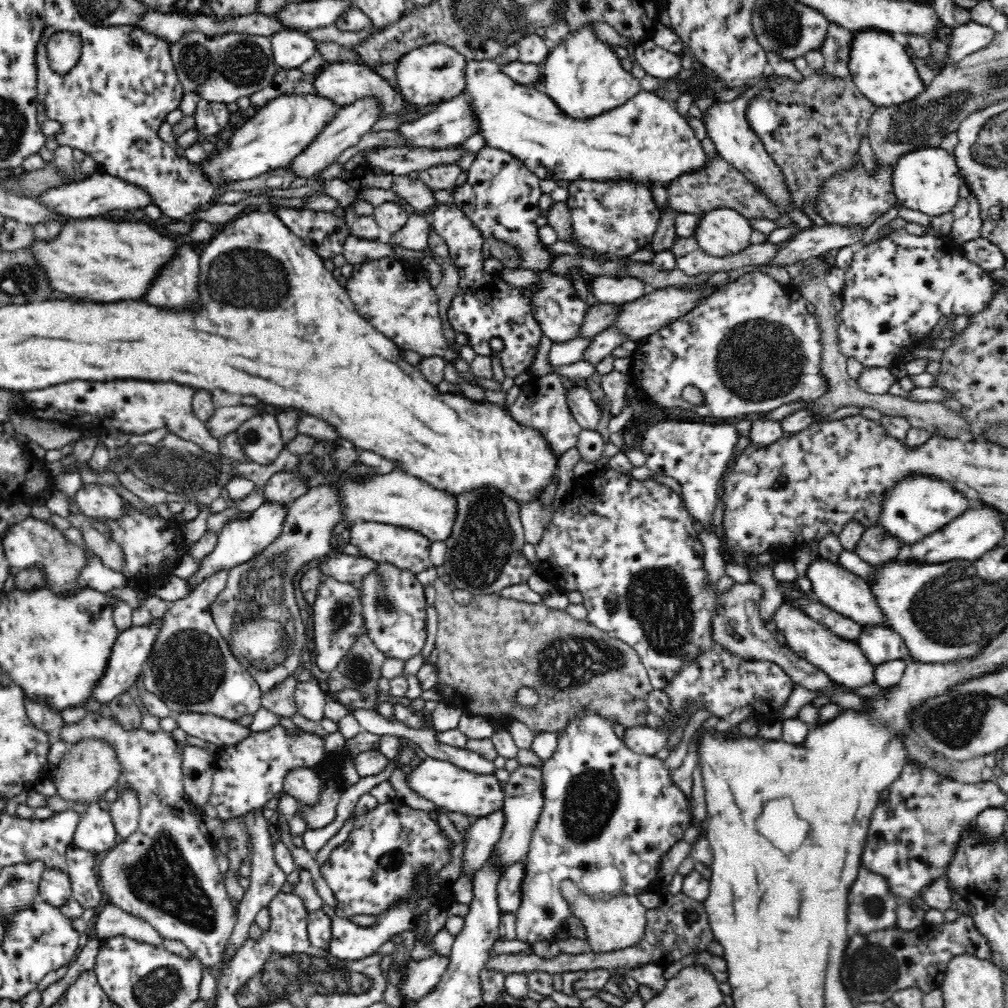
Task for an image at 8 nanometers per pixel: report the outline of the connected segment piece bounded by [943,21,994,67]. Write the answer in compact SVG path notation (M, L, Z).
M972 21L958 25L945 38L948 48L946 48L947 55L943 59L943 66L951 66L971 52L984 48L992 40L992 36L994 36L994 31L990 26L984 27Z

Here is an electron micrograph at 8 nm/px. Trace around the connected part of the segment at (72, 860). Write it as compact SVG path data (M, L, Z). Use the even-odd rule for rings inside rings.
M66 845L65 857L71 882L71 897L82 905L82 910L96 910L100 906L100 889L95 879L94 854Z

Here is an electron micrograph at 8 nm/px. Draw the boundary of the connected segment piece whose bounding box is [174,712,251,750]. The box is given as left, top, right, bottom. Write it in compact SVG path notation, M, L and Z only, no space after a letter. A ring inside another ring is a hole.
M186 713L174 714L181 730L188 736L216 744L222 750L238 746L250 736L250 728L238 721L222 719L215 714Z

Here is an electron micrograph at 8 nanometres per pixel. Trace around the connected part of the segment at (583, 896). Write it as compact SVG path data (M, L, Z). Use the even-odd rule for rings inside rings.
M570 878L561 880L560 895L567 902L571 916L578 918L585 927L585 942L593 954L616 953L640 942L646 929L647 911L634 895L619 892L605 899L592 899Z

